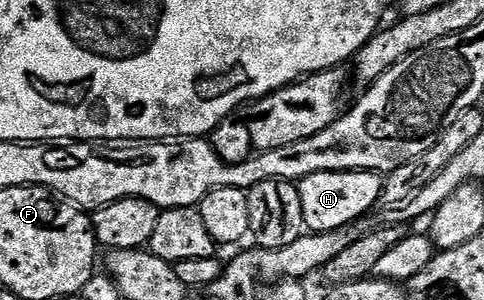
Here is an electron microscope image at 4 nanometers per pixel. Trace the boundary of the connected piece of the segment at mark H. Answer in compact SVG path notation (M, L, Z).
M329 171L312 173L312 177L298 180L296 186L300 193L300 209L304 209L306 231L335 231L359 222L361 215L378 207L384 179L377 171Z

